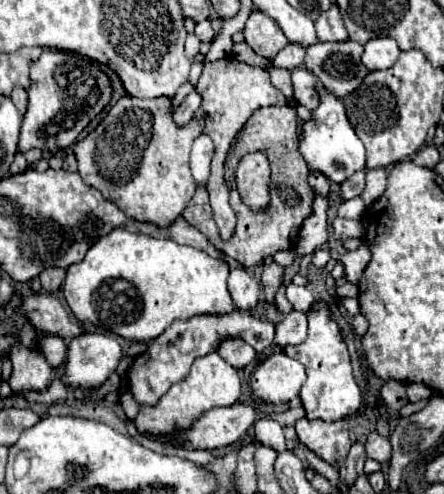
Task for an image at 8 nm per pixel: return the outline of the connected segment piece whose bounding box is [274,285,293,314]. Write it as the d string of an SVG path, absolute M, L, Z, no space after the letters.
M284 285L278 289L274 303L280 312L288 314L293 310L293 306L286 298L285 289Z

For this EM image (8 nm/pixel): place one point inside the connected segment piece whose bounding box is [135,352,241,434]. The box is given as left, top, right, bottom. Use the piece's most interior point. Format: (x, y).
(212, 382)

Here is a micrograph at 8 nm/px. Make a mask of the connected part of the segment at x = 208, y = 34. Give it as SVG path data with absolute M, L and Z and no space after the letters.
M203 20L203 22L197 22L195 26L195 32L193 32L201 42L207 42L213 38L213 28L211 28L211 22L209 20Z

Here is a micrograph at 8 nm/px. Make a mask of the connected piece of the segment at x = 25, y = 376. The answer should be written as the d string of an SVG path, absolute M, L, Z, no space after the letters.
M25 324L17 340L19 344L11 348L11 362L13 362L13 374L9 378L9 386L15 394L23 392L43 392L51 384L51 374L53 368L47 364L47 360L35 350L39 330L35 330L31 324Z

